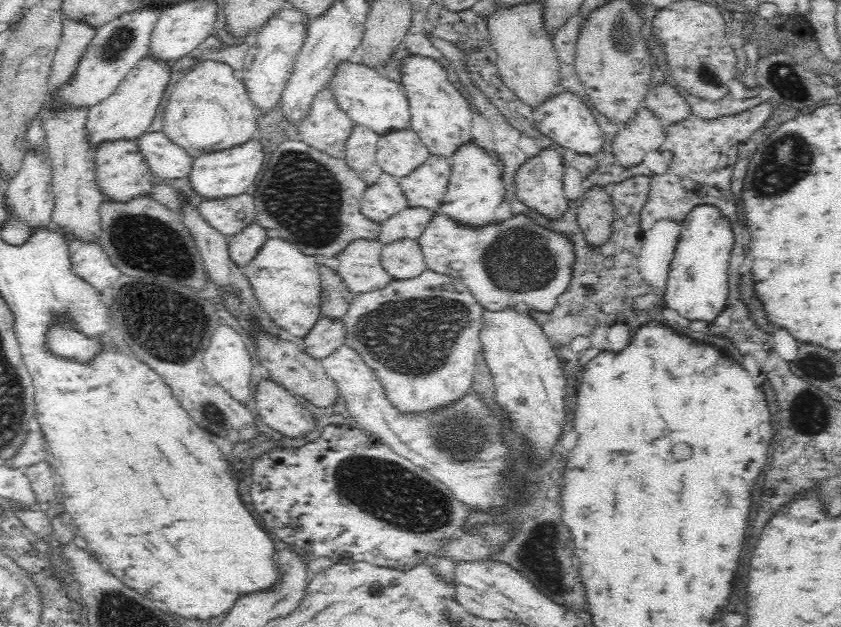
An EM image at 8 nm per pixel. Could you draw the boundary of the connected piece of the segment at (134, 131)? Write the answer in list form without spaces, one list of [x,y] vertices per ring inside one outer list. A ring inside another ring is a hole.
[[[147,56],[130,67],[125,75],[113,88],[110,96],[104,100],[90,104],[83,120],[85,128],[85,142],[96,147],[106,141],[122,139],[136,139],[139,134],[146,132],[155,117],[156,109],[160,109],[160,102],[164,98],[164,90],[170,84],[172,67],[169,62],[154,60]]]

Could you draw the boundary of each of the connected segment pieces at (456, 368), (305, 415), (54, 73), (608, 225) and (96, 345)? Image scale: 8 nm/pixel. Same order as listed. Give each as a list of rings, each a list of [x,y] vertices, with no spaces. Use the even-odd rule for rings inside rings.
[[[423,270],[418,276],[413,276],[409,279],[392,279],[383,287],[376,287],[371,291],[351,291],[351,299],[348,301],[345,313],[338,319],[348,329],[357,334],[354,336],[345,336],[346,345],[348,345],[361,358],[364,364],[374,373],[378,384],[381,386],[381,392],[385,396],[385,400],[393,406],[400,414],[423,414],[432,413],[454,404],[458,399],[469,394],[471,390],[471,376],[475,372],[477,350],[480,350],[479,340],[477,340],[477,332],[484,328],[481,325],[483,307],[476,300],[476,297],[460,282],[457,278],[450,275],[445,275],[433,270]]]
[[[263,379],[253,387],[258,420],[288,438],[304,436],[314,428],[314,415],[277,383]]]
[[[75,21],[62,22],[60,38],[52,53],[47,81],[49,88],[61,85],[75,69],[75,62],[85,49],[85,44],[94,38],[94,29]]]
[[[595,186],[584,192],[584,205],[578,209],[578,226],[588,246],[600,246],[611,238],[614,206],[605,188]]]
[[[62,312],[46,328],[43,346],[50,354],[66,360],[90,364],[104,350],[102,338],[76,326],[72,314]]]

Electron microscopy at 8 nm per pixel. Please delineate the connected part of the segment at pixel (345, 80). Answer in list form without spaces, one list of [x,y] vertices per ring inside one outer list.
[[[346,60],[335,65],[333,76],[330,84],[334,84],[332,92],[339,108],[346,112],[354,124],[364,125],[378,135],[409,128],[409,104],[404,94],[405,89],[400,88],[400,84],[378,76],[372,67]]]

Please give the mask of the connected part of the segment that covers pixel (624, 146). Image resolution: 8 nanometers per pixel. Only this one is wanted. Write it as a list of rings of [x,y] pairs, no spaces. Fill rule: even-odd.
[[[643,106],[636,116],[612,138],[612,154],[620,166],[635,166],[650,151],[658,150],[667,126]]]

